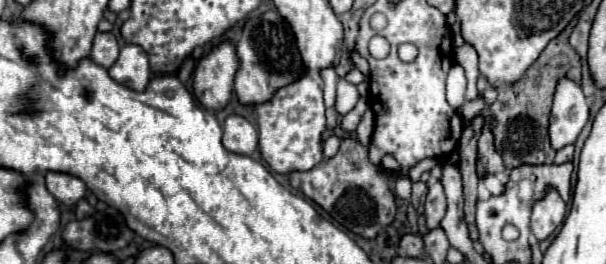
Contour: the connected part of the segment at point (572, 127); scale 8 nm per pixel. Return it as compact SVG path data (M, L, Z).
M562 78L558 82L550 114L550 142L554 150L574 144L588 118L590 114L582 88L576 82Z

